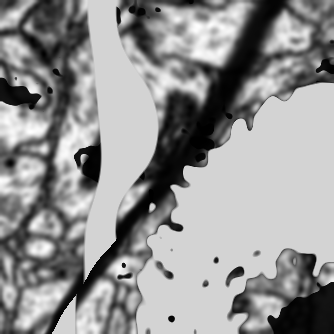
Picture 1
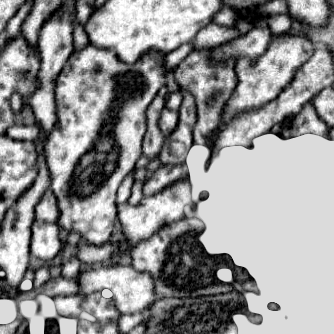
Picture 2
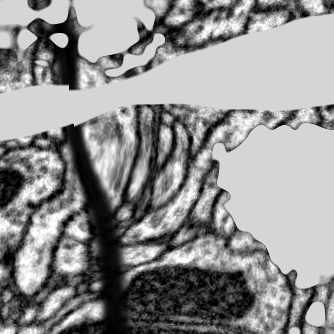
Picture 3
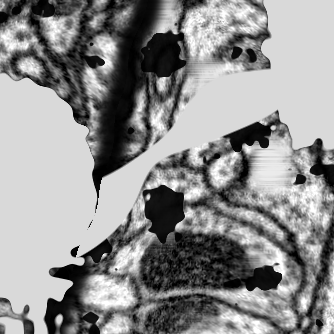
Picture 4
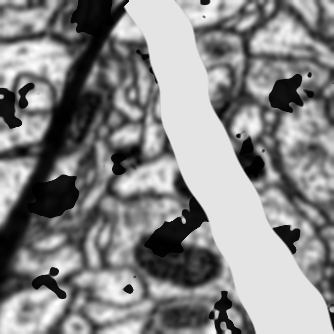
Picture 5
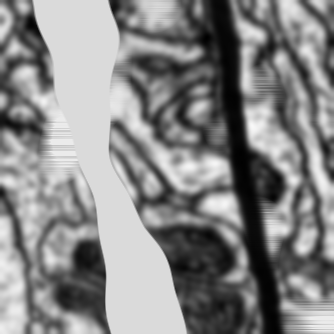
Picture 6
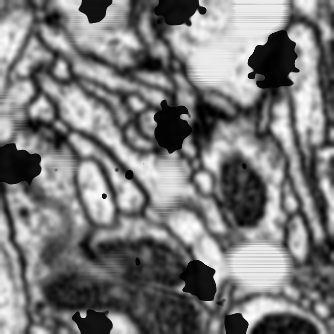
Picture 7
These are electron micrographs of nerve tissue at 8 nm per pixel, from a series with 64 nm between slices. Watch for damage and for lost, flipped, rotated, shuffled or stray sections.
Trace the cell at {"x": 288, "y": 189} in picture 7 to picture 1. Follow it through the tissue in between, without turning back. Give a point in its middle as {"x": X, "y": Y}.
{"x": 45, "y": 222}

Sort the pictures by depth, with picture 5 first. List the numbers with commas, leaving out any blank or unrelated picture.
5, 1, 4, 2, 3, 6, 7

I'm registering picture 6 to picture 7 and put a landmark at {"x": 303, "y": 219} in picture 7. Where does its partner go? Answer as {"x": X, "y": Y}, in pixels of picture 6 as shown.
{"x": 320, "y": 215}

